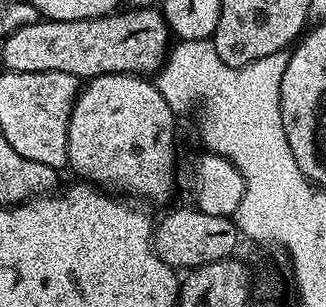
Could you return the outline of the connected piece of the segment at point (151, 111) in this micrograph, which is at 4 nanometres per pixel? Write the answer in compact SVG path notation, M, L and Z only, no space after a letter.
M108 73L90 77L80 86L67 131L68 168L78 173L80 180L117 195L130 193L149 201L165 201L173 193L173 117L175 111L159 95L156 84L141 75Z

